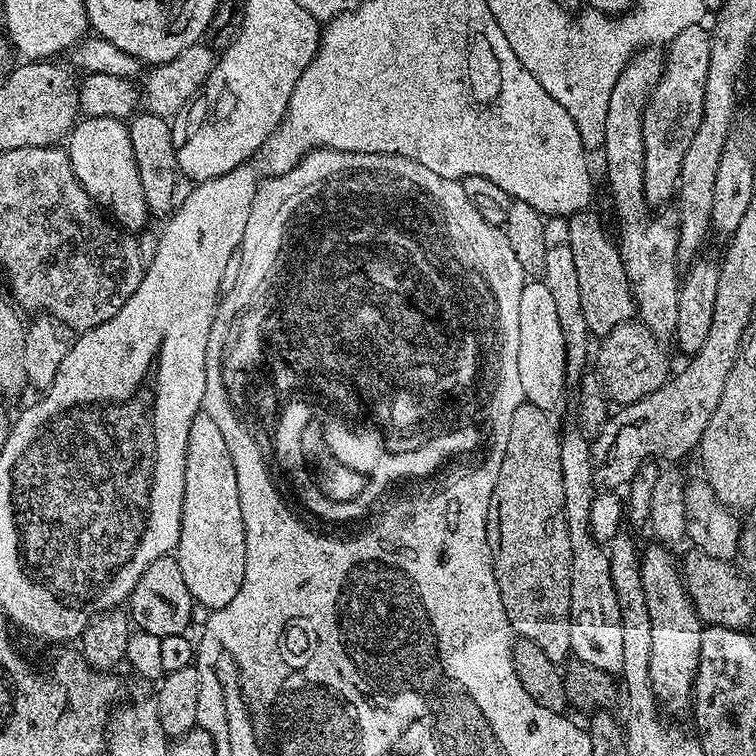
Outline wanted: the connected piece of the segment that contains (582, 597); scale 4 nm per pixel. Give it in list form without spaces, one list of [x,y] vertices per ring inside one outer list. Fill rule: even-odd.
[[[579,430],[565,431],[562,446],[562,490],[566,526],[572,543],[572,581],[570,582],[570,646],[572,656],[584,664],[611,674],[622,670],[622,614],[618,614],[618,596],[614,594],[614,582],[610,578],[610,562],[605,545],[592,536],[590,510],[598,491],[596,473],[592,471],[592,446],[589,437]]]

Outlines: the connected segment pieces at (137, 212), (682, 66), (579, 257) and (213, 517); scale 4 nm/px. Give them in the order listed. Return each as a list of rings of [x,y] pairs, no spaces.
[[[84,116],[67,137],[66,147],[74,174],[86,194],[120,227],[140,234],[144,223],[150,220],[150,213],[146,197],[142,195],[142,181],[138,179],[138,162],[134,162],[134,146],[130,146],[127,123],[114,118]]]
[[[695,24],[686,26],[686,30],[667,45],[664,73],[648,97],[644,111],[644,197],[649,205],[671,201],[678,191],[682,158],[686,158],[686,150],[704,113],[711,41],[709,29],[704,24]]]
[[[592,210],[575,212],[567,217],[570,226],[570,251],[574,254],[574,267],[578,273],[578,287],[582,298],[582,314],[593,337],[603,338],[622,322],[637,315],[631,282],[627,280],[617,241],[608,237],[604,224]]]
[[[206,415],[194,418],[190,426],[190,442],[186,458],[186,490],[182,500],[182,526],[180,540],[174,553],[178,570],[186,581],[193,601],[207,610],[226,606],[238,594],[238,586],[244,581],[246,570],[246,538],[242,526],[242,506],[238,506],[238,478],[234,474],[234,462],[230,462],[230,450],[226,450],[226,438],[218,430],[215,422]]]

